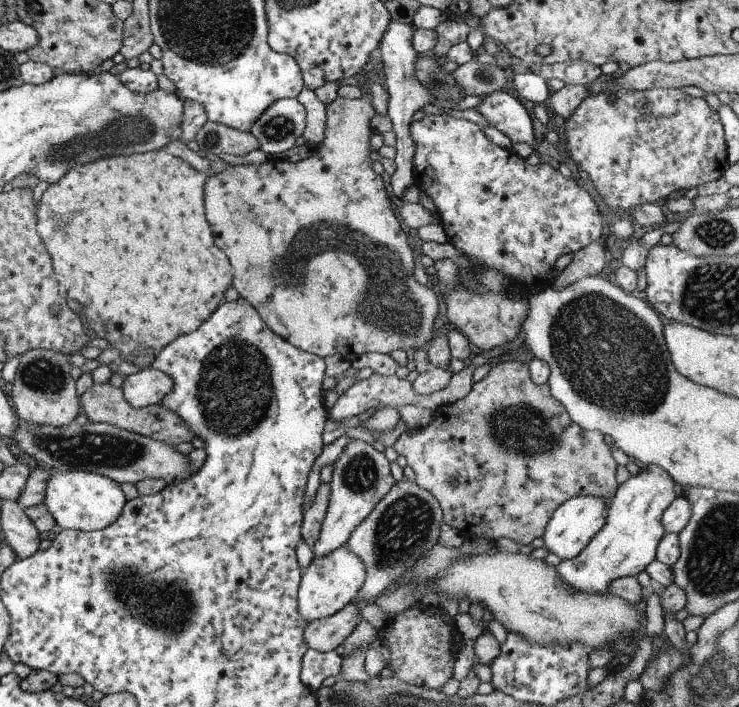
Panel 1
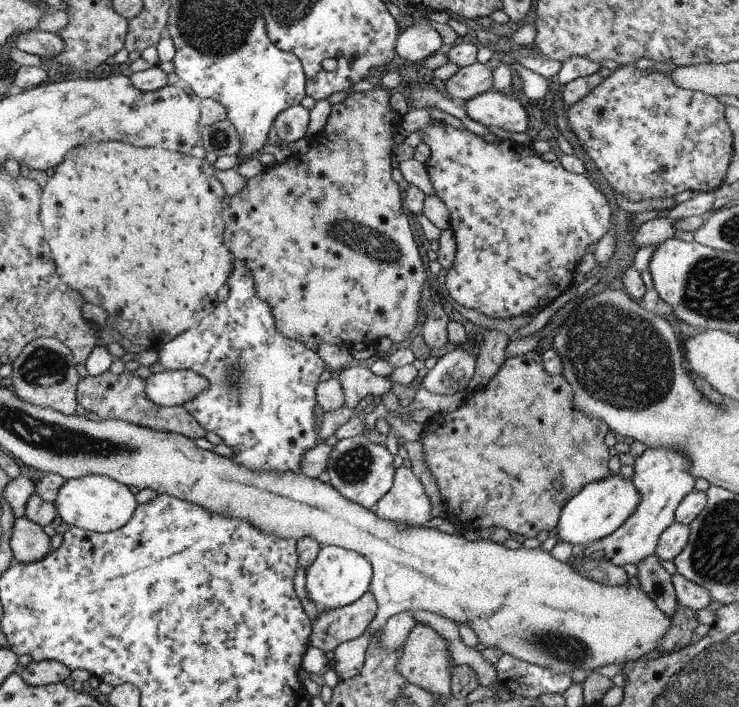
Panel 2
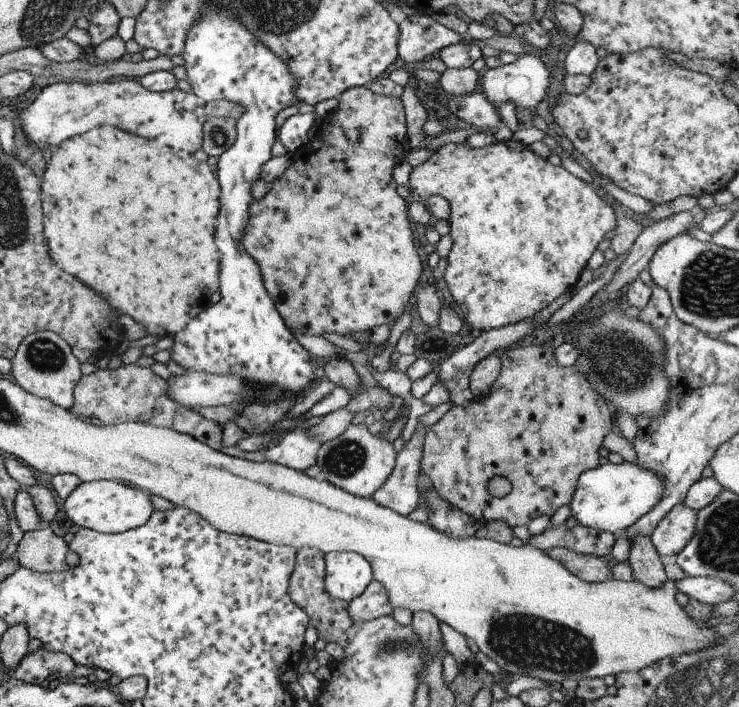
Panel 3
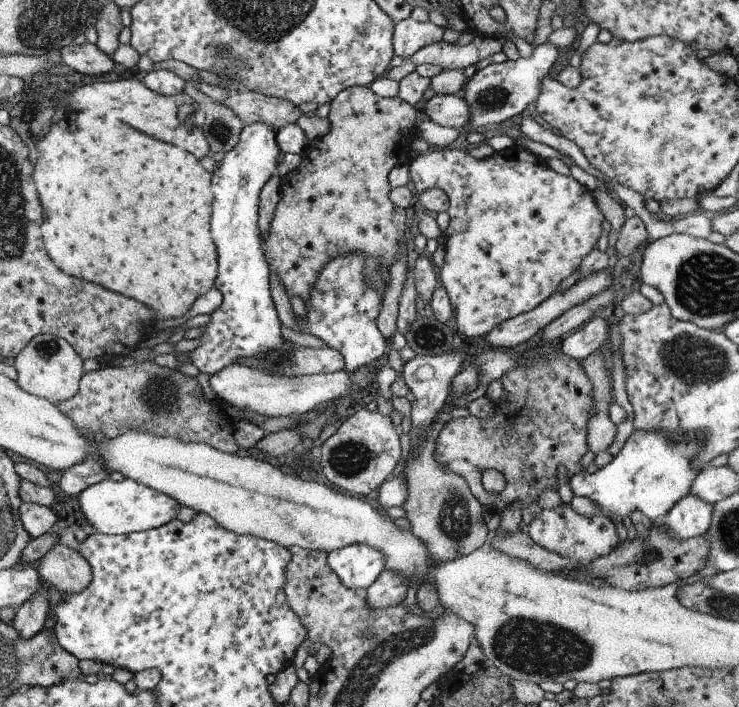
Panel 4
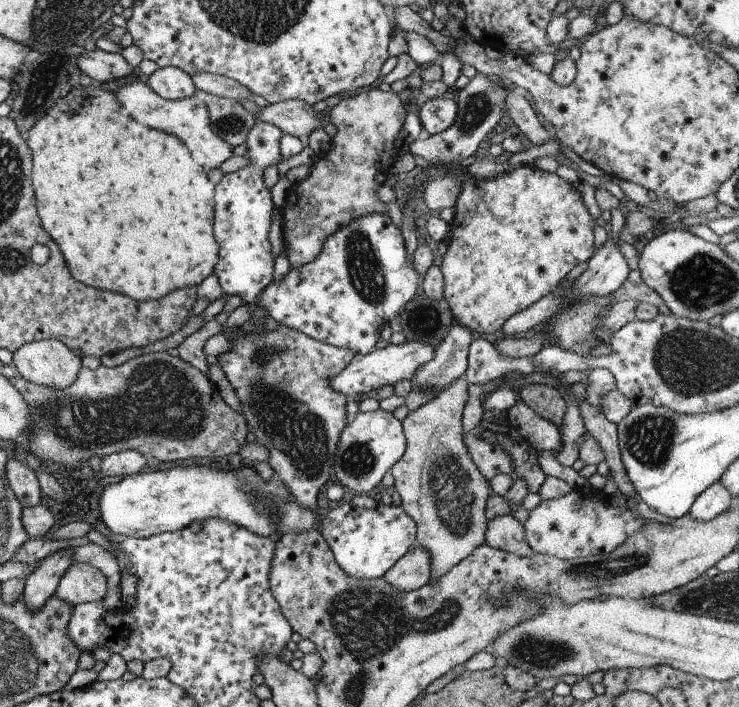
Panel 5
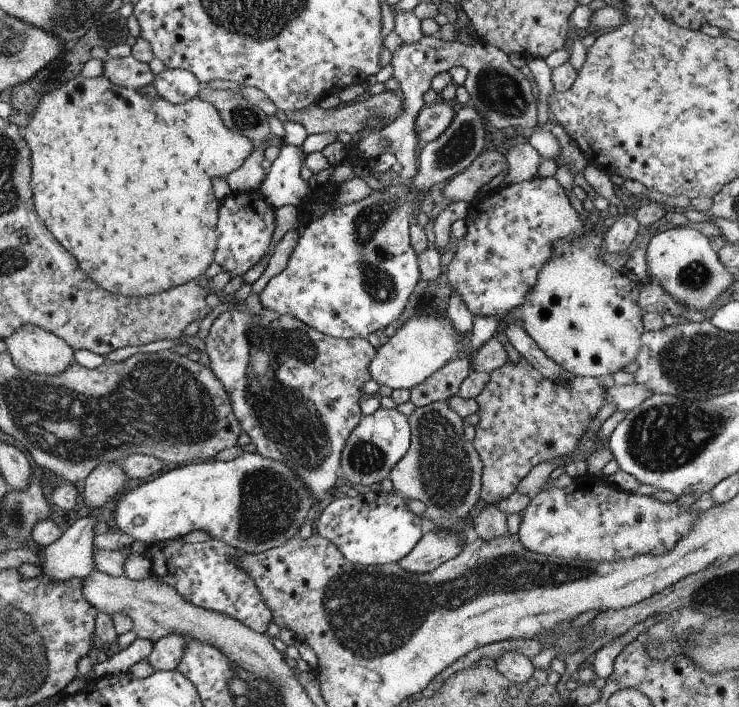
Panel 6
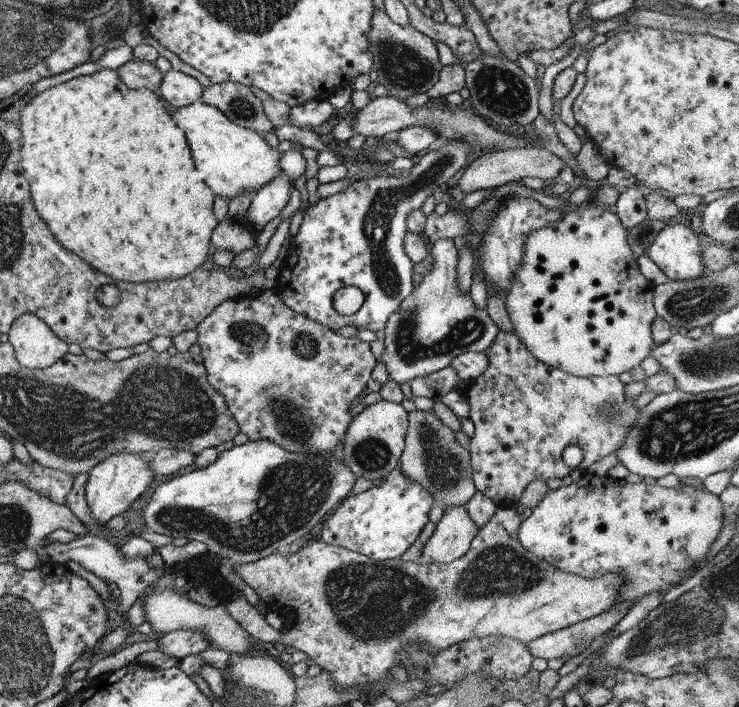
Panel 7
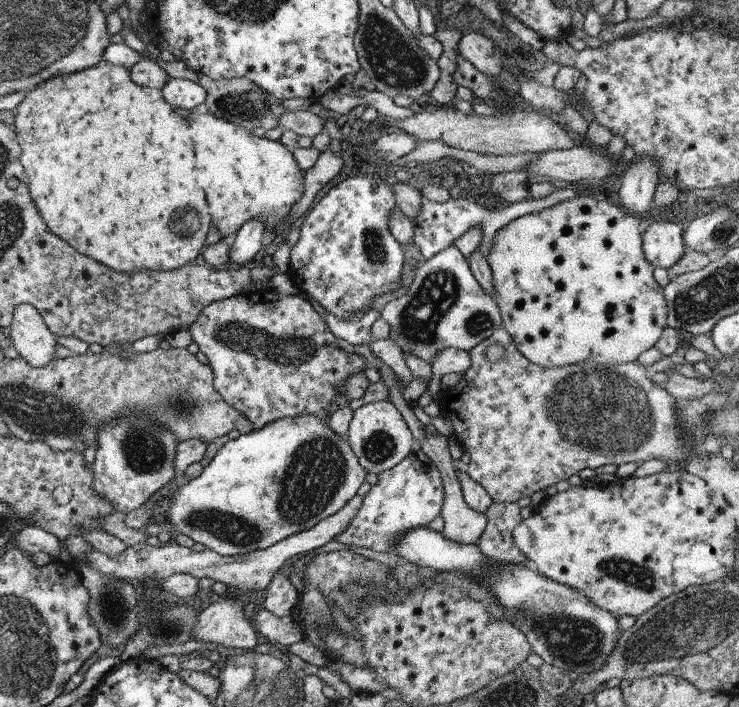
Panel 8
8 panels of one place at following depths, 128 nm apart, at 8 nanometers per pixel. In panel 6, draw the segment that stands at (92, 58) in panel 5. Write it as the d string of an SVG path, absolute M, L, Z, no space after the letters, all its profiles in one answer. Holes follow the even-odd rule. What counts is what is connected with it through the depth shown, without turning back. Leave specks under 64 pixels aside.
M131 55L121 58L105 58L103 77L111 84L128 89L139 89L151 84L154 79L147 63L135 60Z

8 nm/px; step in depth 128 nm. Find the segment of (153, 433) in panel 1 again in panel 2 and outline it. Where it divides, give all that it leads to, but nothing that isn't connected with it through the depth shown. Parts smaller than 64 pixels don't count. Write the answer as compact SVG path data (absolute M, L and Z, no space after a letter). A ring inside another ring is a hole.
M124 370L119 374L110 371L95 376L85 376L76 384L75 400L86 412L93 412L103 419L125 420L137 426L181 434L185 438L195 440L203 438L206 431L182 406L163 407L153 404L143 392L143 378L134 376L133 372Z

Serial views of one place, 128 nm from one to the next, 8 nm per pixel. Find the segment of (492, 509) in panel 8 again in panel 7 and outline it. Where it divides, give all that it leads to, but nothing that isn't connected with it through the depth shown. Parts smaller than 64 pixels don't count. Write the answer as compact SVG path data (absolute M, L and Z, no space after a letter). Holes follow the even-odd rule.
M497 506L485 526L478 529L467 552L448 563L425 564L401 561L399 557L378 562L319 539L300 547L294 554L280 551L249 564L235 566L235 576L254 590L268 610L275 610L284 618L280 631L267 624L241 593L223 598L222 605L255 640L272 645L279 642L282 647L301 650L326 670L337 690L343 690L351 686L361 688L361 684L373 684L381 678L391 680L387 670L391 666L401 666L397 652L407 644L425 644L431 656L473 636L505 636L526 645L540 636L595 616L617 603L619 590L625 584L621 574L605 574L587 580L553 568L549 562L539 560L519 544L516 534L520 522L515 506Z

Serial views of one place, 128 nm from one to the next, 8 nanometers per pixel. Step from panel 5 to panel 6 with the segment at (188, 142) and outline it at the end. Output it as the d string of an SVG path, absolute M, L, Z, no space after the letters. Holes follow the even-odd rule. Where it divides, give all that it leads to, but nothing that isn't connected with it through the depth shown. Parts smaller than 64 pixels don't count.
M193 97L181 104L171 104L161 98L151 99L151 112L165 120L165 124L177 126L192 143L192 151L195 154L197 166L201 172L211 178L224 178L227 174L241 166L245 158L253 152L257 144L249 138L241 136L237 132L231 132L227 126L223 126L215 107L206 101Z

